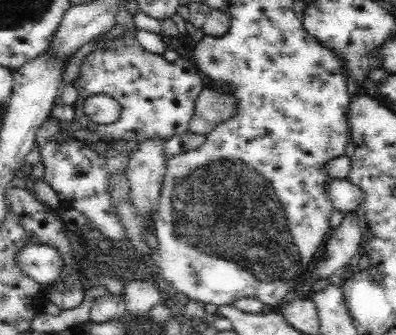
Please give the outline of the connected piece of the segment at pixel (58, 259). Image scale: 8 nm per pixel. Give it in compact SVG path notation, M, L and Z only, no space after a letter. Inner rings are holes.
M27 244L17 253L17 266L27 277L42 286L58 282L65 274L62 256L55 248L43 244Z

